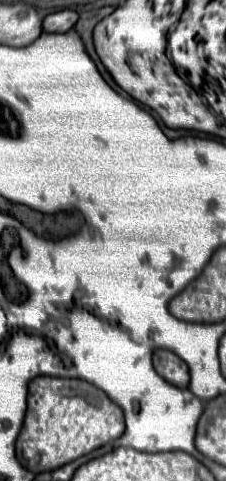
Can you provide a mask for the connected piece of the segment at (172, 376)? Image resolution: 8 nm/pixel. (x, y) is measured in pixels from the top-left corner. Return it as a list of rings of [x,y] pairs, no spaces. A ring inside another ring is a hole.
[[[155,351],[153,355],[153,363],[155,363],[155,371],[169,381],[175,387],[185,389],[189,385],[189,369],[185,365],[183,359],[179,359],[175,353],[171,351]]]

